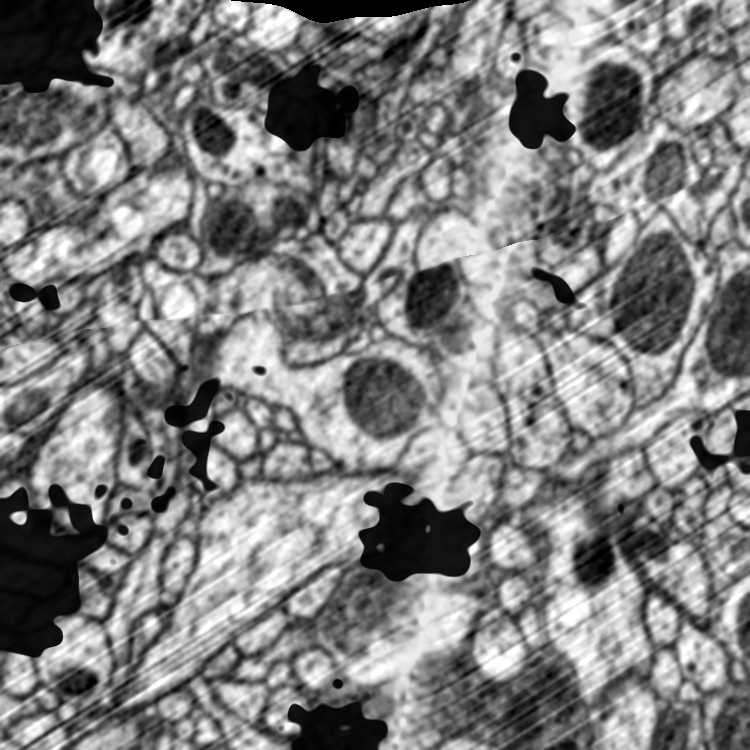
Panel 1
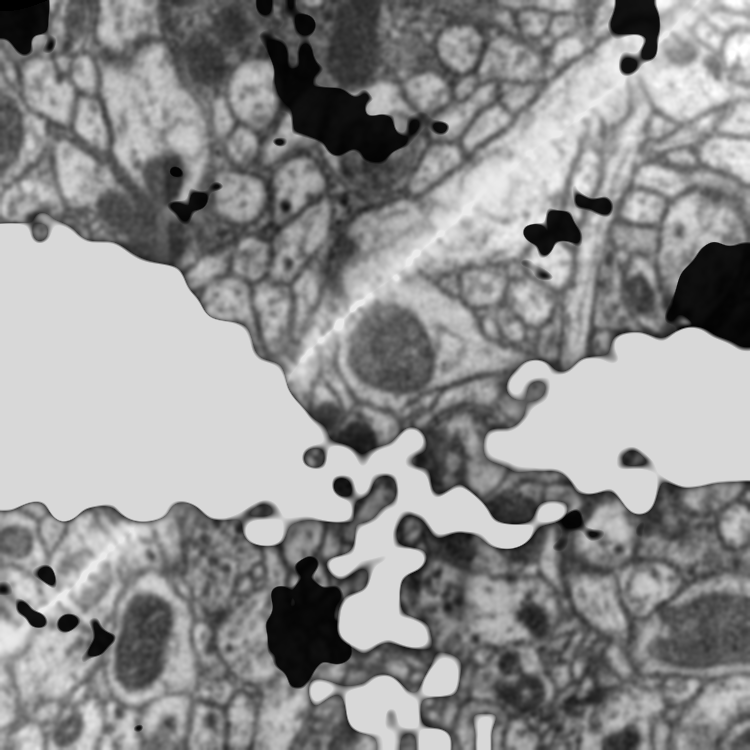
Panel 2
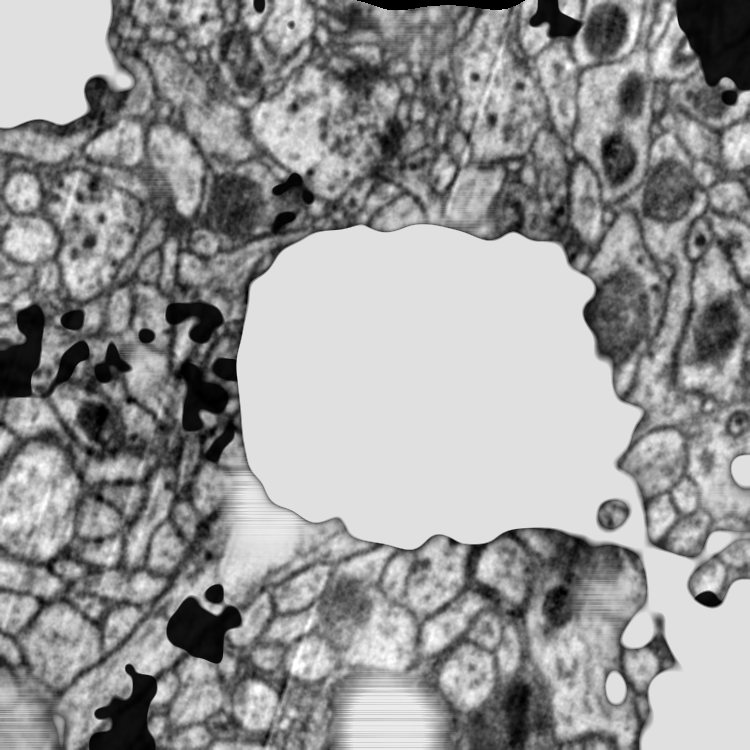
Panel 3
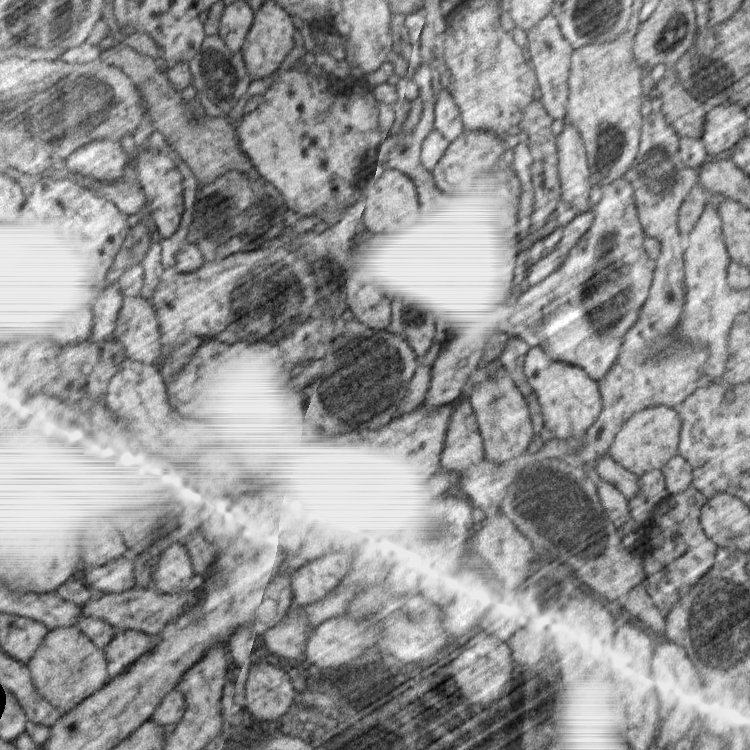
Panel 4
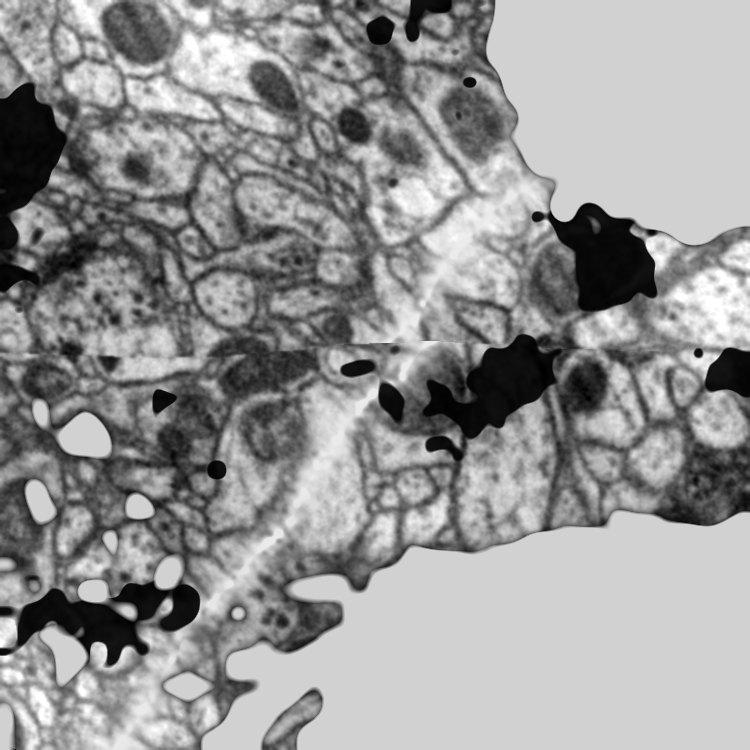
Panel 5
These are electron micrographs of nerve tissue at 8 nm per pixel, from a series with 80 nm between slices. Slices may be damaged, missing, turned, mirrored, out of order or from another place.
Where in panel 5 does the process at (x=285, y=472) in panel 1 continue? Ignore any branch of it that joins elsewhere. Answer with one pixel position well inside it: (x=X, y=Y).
(x=417, y=486)

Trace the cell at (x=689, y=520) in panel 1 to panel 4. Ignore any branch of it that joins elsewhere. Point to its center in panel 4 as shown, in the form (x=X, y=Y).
(x=652, y=486)

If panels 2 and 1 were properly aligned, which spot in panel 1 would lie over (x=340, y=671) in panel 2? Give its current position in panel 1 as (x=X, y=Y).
(x=408, y=93)

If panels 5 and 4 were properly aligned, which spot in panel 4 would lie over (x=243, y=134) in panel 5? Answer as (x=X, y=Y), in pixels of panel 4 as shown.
(x=548, y=149)

